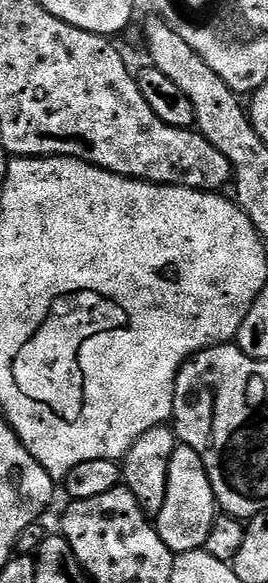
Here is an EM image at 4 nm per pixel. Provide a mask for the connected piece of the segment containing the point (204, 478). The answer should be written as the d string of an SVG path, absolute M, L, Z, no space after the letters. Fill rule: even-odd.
M176 444L173 459L169 459L169 483L165 491L165 507L161 507L157 518L157 528L165 547L174 554L202 549L209 539L209 531L217 516L215 492L209 483L205 463L193 447Z

